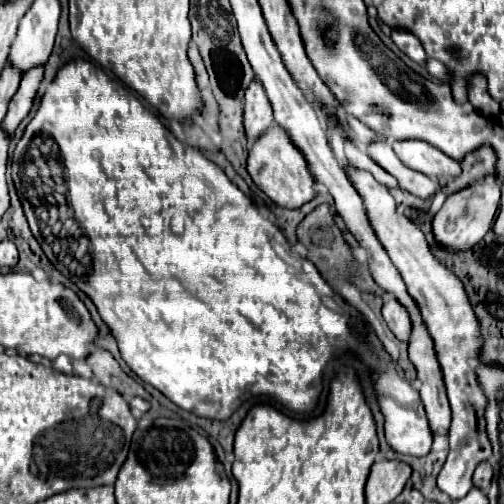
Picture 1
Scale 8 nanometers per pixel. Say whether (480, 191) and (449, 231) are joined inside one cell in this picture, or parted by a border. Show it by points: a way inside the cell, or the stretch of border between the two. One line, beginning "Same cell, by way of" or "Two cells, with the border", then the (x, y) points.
Same cell, by way of (458, 228)

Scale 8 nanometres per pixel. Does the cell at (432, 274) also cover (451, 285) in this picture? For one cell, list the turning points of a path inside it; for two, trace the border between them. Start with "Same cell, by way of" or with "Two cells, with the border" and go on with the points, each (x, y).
Same cell, by way of (442, 281)

